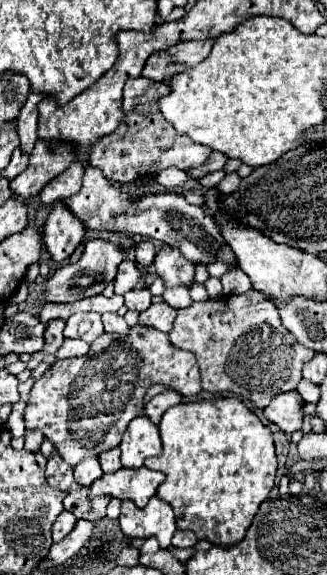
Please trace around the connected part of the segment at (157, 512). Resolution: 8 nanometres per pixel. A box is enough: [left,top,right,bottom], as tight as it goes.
[118,497,176,547]

